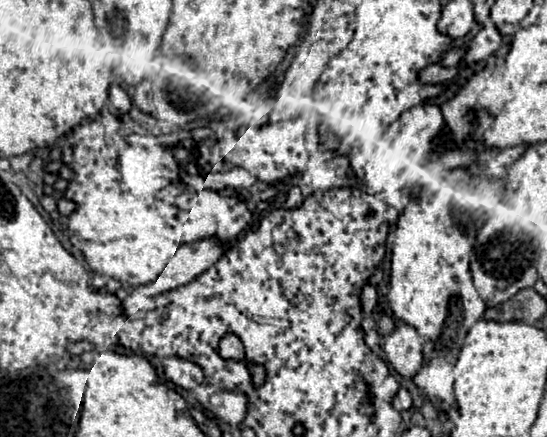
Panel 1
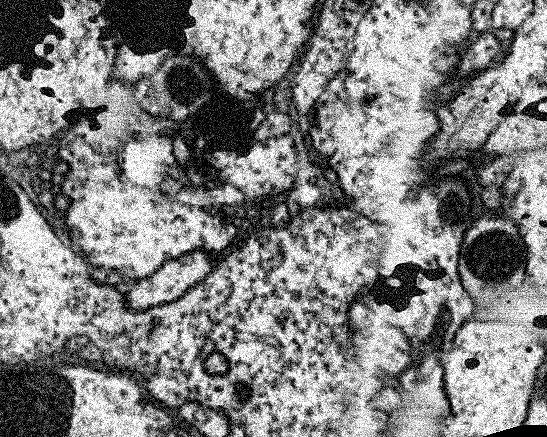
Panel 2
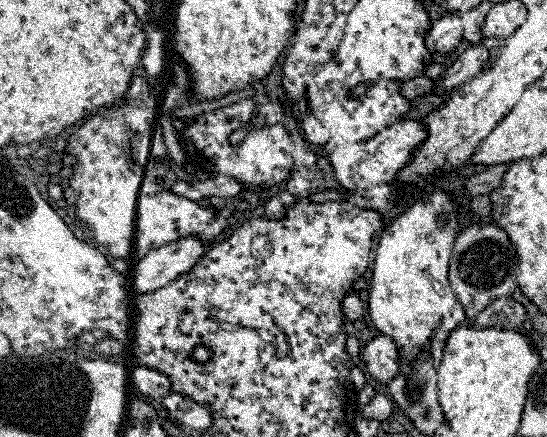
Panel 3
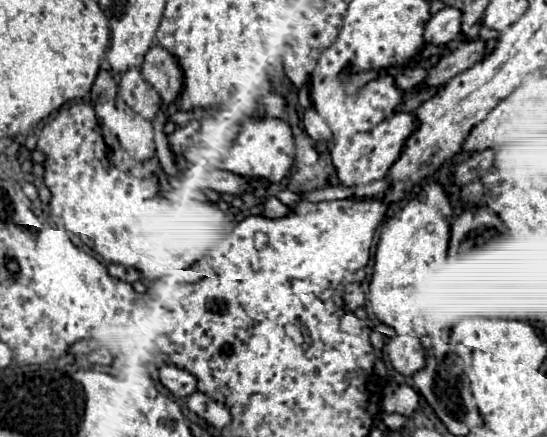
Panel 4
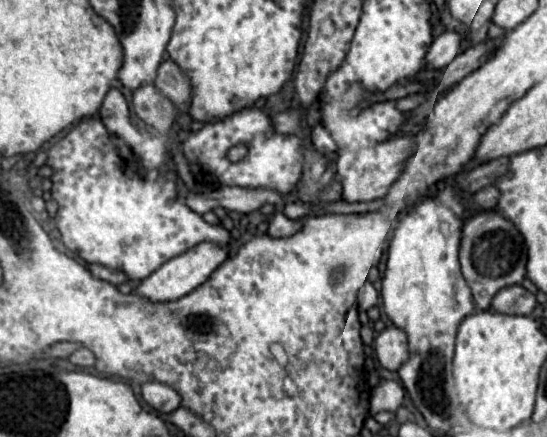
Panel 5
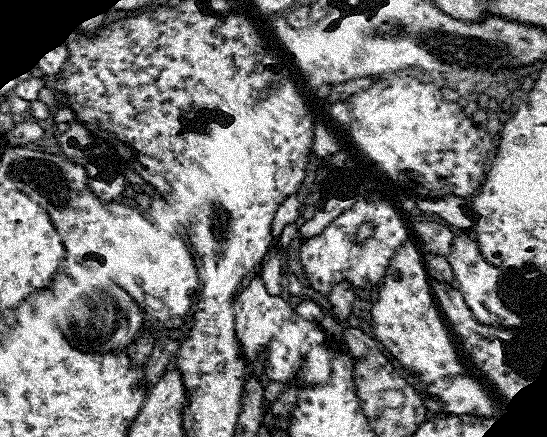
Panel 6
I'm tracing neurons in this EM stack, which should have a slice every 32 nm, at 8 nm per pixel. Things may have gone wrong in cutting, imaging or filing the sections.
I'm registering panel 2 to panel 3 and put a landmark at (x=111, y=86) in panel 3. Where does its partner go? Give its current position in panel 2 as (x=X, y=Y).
(x=91, y=93)

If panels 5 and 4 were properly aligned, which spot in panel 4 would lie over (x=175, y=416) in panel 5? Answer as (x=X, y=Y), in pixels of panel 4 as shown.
(x=189, y=401)

